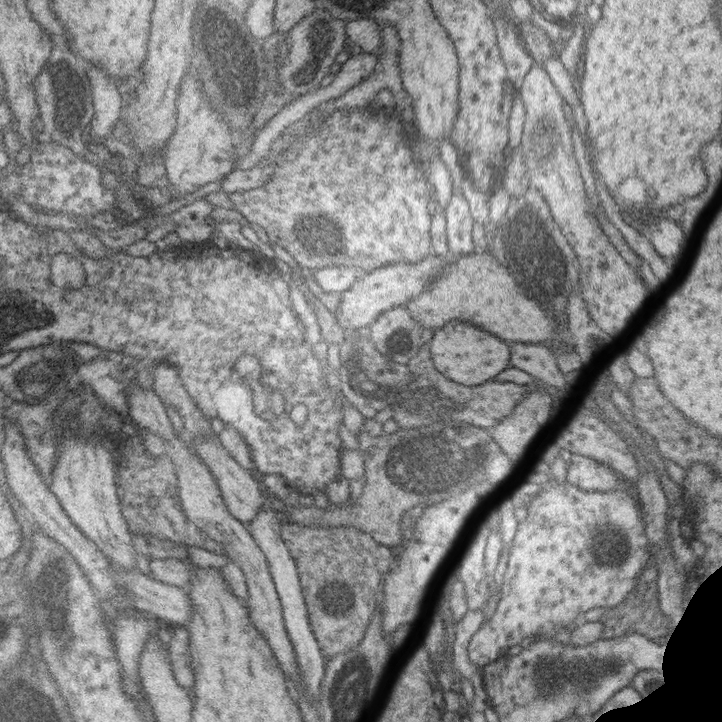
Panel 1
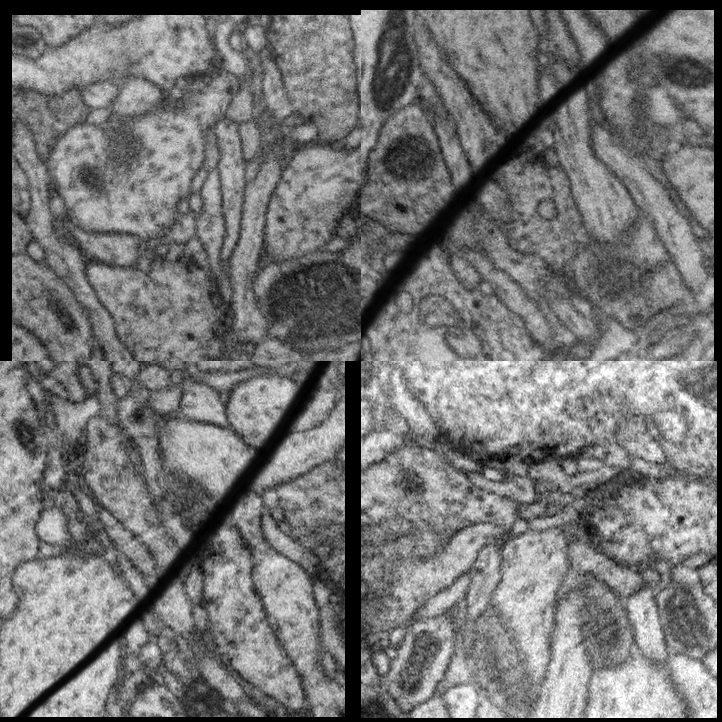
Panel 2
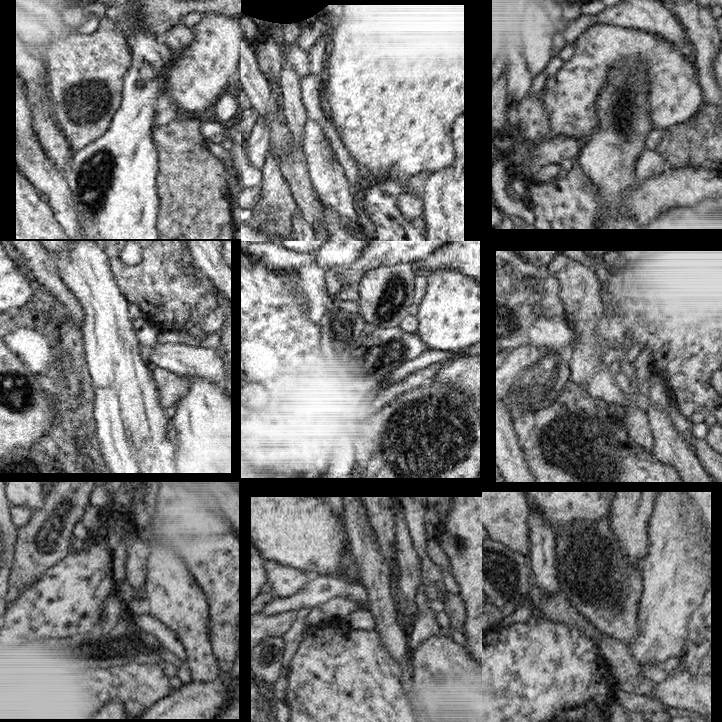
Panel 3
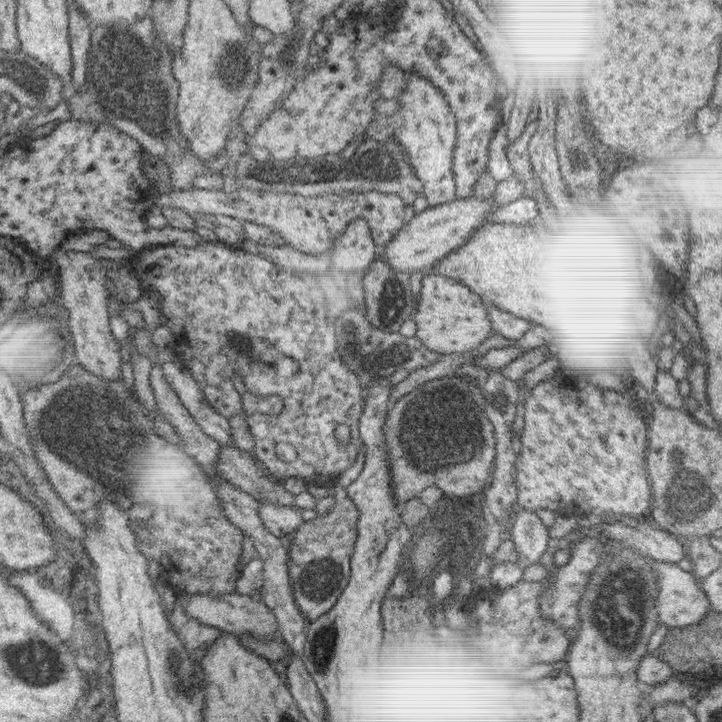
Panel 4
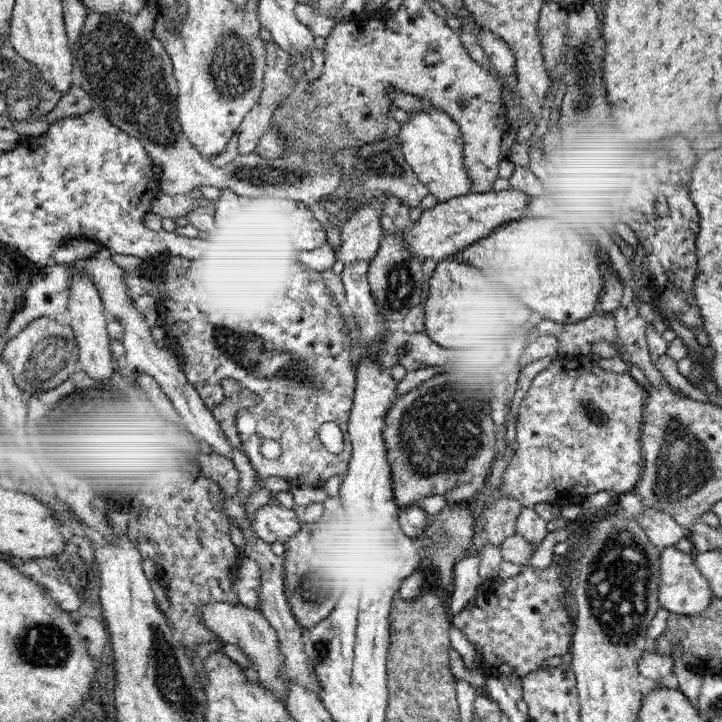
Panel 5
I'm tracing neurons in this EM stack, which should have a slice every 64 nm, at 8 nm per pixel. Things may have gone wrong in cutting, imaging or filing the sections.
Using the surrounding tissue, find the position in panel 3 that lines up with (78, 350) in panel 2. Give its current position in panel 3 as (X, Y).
(431, 657)

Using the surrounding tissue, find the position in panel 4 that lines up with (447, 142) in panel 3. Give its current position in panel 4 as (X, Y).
(689, 138)

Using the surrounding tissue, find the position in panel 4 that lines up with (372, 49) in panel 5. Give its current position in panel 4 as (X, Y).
(377, 40)

